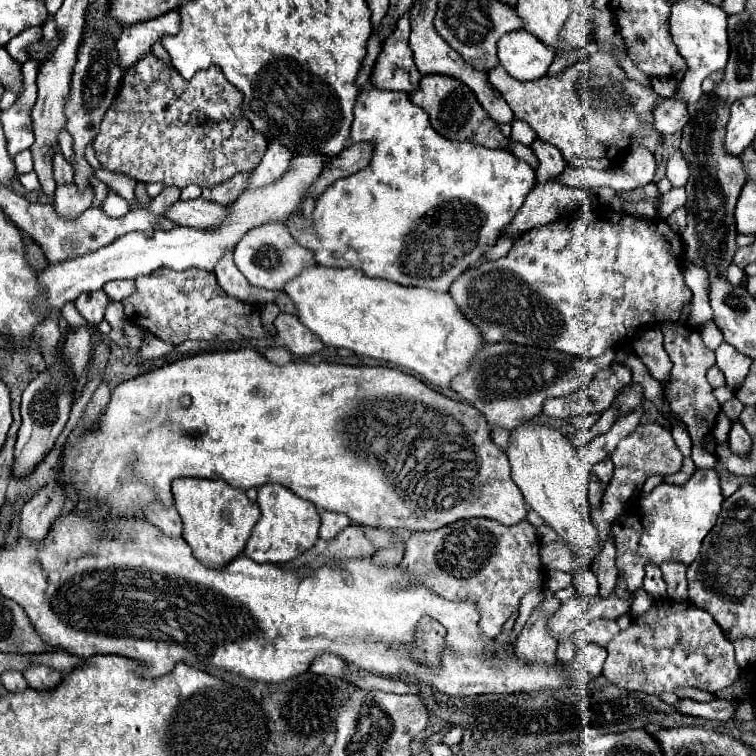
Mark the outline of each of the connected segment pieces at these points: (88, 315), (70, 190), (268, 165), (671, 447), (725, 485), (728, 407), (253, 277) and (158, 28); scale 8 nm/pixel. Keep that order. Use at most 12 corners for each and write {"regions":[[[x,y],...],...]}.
{"regions":[[[80,294],[74,304],[90,324],[104,320],[108,296]],[[58,186],[54,210],[76,220],[94,200],[92,188]],[[270,142],[248,188],[274,182],[288,168],[294,152]],[[640,424],[612,452],[614,476],[590,510],[600,548],[608,526],[652,474],[682,454],[668,428]],[[730,476],[720,482],[722,494],[728,498],[738,486],[752,481],[748,477]],[[735,396],[721,405],[732,422],[738,420],[743,404]],[[284,224],[250,230],[234,264],[258,288],[282,290],[316,264]],[[176,10],[124,28],[116,44],[128,70],[164,34],[176,34]]]}

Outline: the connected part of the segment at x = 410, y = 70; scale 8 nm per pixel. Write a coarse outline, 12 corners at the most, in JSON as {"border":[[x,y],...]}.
{"border":[[408,12],[384,42],[370,82],[414,92],[422,74],[408,44]]}

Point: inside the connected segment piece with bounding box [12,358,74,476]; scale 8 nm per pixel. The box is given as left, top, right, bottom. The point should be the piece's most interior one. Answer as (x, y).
(46, 402)

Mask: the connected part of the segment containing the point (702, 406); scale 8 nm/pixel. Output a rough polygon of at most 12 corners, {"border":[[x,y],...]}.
{"border":[[662,326],[674,364],[664,396],[694,440],[696,468],[720,404],[706,380],[716,364],[692,326]]}

